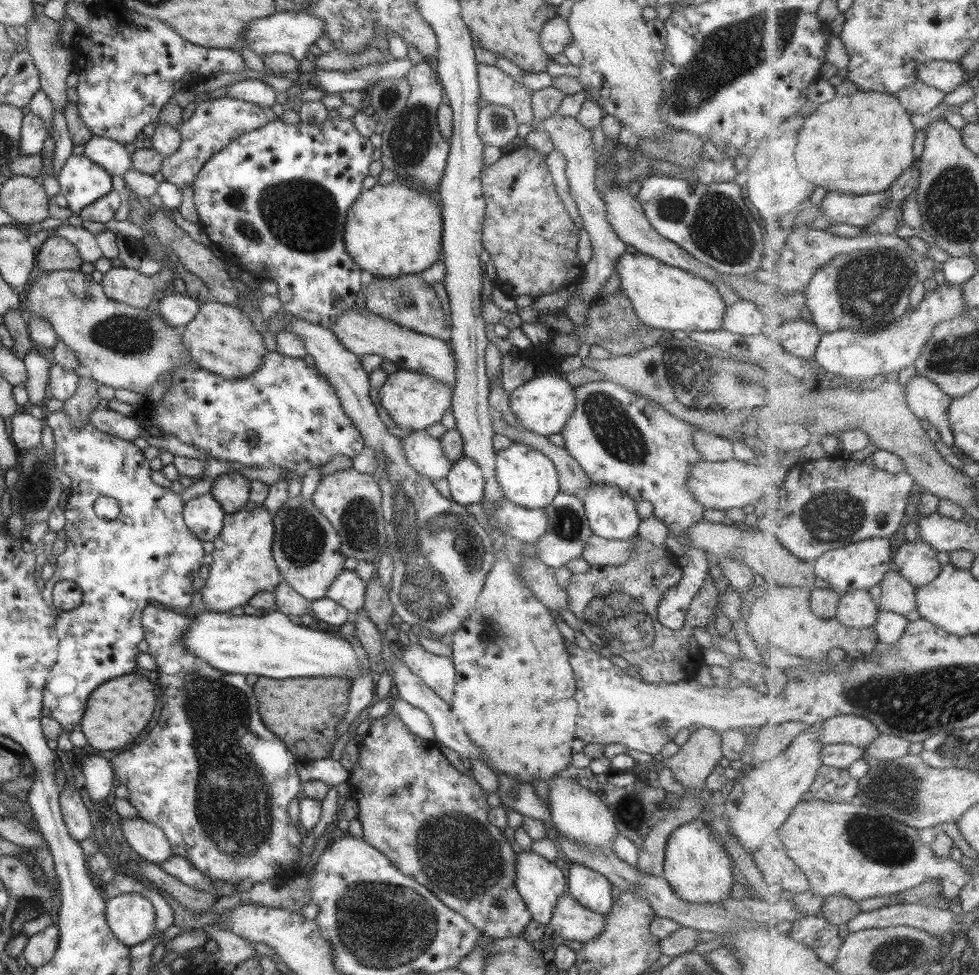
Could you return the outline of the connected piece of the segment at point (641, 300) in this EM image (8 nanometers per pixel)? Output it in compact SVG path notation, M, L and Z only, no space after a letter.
M623 253L616 261L619 288L643 324L667 333L673 330L709 332L722 328L727 306L709 281L643 254Z

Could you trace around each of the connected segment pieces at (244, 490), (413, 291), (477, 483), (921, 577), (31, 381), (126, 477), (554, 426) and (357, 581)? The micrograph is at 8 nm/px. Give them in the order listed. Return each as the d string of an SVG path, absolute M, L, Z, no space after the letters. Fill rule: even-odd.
M237 472L221 473L213 479L209 493L219 503L223 512L234 513L248 501L248 482Z
M407 274L397 278L372 278L362 290L365 296L364 307L373 314L423 336L437 338L443 332L445 314L439 299L431 285L421 280L419 274Z
M469 457L456 460L445 475L452 501L465 506L481 501L484 495L484 478L481 468Z
M917 538L905 541L894 554L897 571L915 588L927 587L937 580L943 566L937 560L938 551L928 542Z
M34 349L25 354L22 361L26 372L24 388L27 400L29 404L42 405L48 397L47 381L50 363L45 358L41 358Z
M53 411L45 413L43 418L48 426L52 429L52 434L54 438L54 460L57 470L64 472L70 478L70 491L68 493L68 499L66 501L65 508L62 510L64 515L65 523L63 530L65 530L66 539L63 540L64 552L57 556L55 560L55 572L49 580L45 581L43 590L40 594L45 603L50 608L54 608L51 603L52 589L57 582L63 580L69 580L75 582L79 591L81 592L81 603L79 606L76 606L73 610L60 611L56 609L54 612L55 615L55 633L57 633L58 643L58 653L56 656L56 661L53 663L53 666L50 668L50 673L48 674L45 687L43 688L42 693L42 706L45 706L49 710L49 716L56 720L59 723L60 729L63 732L70 733L72 730L75 730L77 726L79 727L79 720L83 716L83 710L85 710L85 700L87 696L99 686L103 684L106 680L111 680L111 678L117 678L117 676L123 676L123 674L129 674L133 672L135 667L135 658L140 654L137 649L137 644L143 640L143 628L140 624L141 613L143 609L149 604L161 604L161 606L169 606L169 608L187 608L193 599L195 593L193 589L193 570L198 571L202 566L203 561L203 548L201 547L201 541L197 540L197 537L185 526L184 520L182 519L182 508L184 505L183 500L181 500L180 495L171 491L169 487L161 487L149 479L149 465L148 460L145 459L142 455L142 451L137 448L132 441L121 440L116 436L111 436L106 432L101 432L97 430L91 423L84 424L79 428L76 426L70 426L66 414L63 414L62 411ZM99 496L110 496L117 500L120 511L115 520L111 522L105 522L105 520L99 520L95 514L93 514L93 500L99 498Z
M540 375L521 384L508 394L508 405L521 428L539 436L557 434L574 407L574 388L555 375Z
M343 570L329 586L325 597L339 603L351 616L362 608L366 585L354 571Z

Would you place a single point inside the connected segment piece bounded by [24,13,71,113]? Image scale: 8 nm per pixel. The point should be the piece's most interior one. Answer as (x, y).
(53, 62)

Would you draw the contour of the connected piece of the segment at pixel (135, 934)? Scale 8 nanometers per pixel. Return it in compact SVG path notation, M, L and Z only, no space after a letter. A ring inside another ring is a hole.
M136 892L105 899L104 915L109 930L125 946L139 944L153 937L154 908Z

